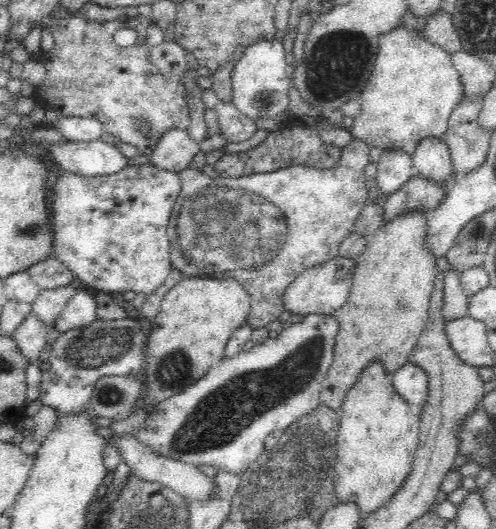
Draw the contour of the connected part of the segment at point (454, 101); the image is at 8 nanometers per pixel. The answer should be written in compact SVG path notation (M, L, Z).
M401 22L396 29L389 30L379 37L376 66L361 92L361 109L358 116L354 117L354 123L348 130L353 138L363 140L370 147L376 146L383 151L402 150L412 158L422 139L442 139L450 115L463 97L460 73L454 68L451 56L443 48L432 45L422 31L407 29Z

